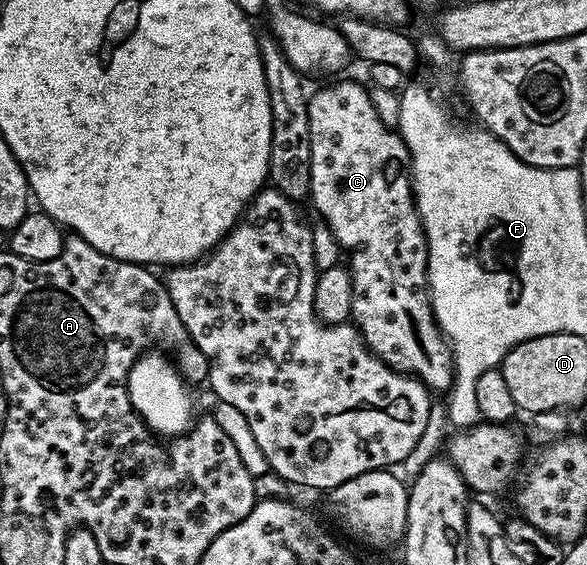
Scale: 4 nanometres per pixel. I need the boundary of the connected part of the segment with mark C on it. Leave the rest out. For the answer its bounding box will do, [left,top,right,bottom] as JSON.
[308,82,454,392]

